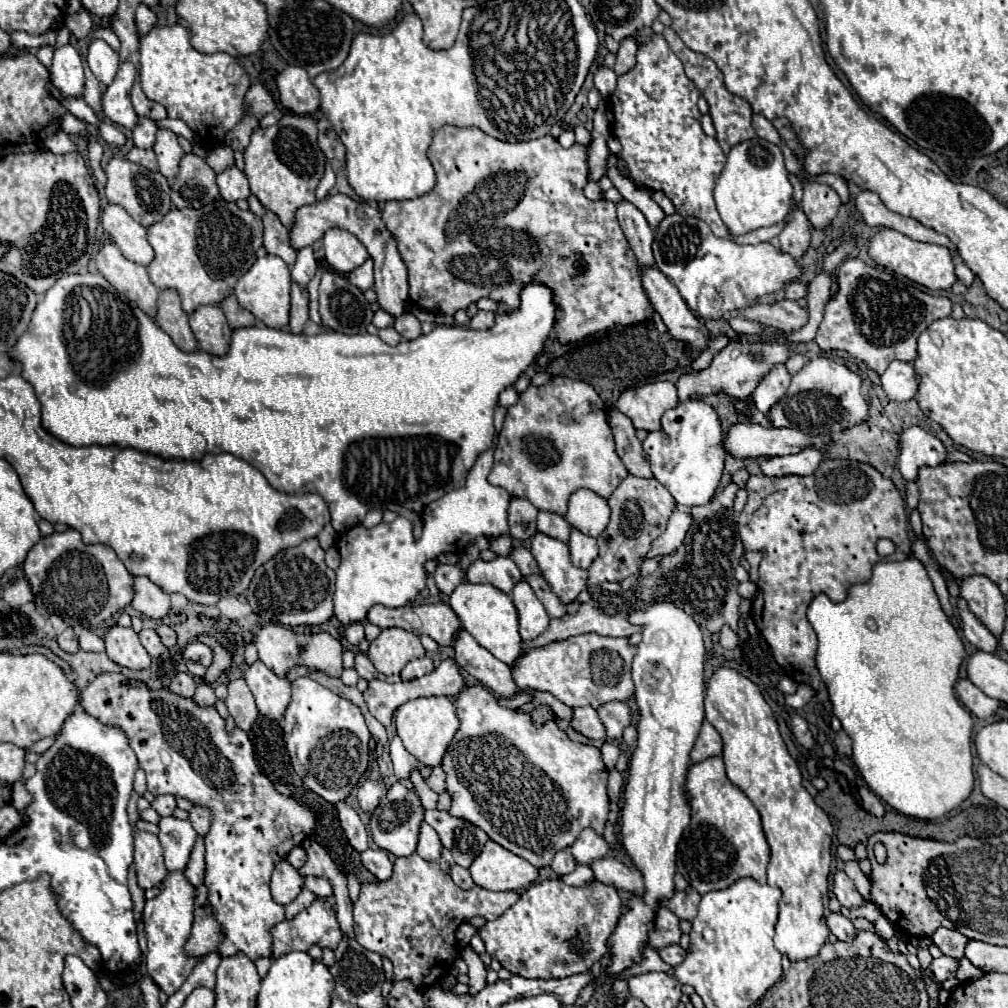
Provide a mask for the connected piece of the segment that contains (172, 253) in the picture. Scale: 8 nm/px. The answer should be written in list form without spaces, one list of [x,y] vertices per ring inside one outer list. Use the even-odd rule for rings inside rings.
[[[214,201],[202,209],[172,207],[162,221],[148,227],[148,243],[154,249],[154,259],[146,267],[150,281],[158,289],[176,289],[182,309],[192,313],[198,305],[218,305],[254,265],[256,249],[262,245],[262,219],[226,201]],[[214,231],[220,231],[220,239],[214,239]]]

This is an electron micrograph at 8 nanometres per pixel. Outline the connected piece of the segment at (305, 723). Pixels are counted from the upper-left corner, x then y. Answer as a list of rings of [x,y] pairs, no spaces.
[[[310,677],[292,683],[292,701],[284,713],[284,743],[304,785],[330,803],[344,801],[368,767],[370,733],[360,709]]]

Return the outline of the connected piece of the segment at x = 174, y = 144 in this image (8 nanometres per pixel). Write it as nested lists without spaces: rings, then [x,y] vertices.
[[[158,129],[154,153],[158,157],[158,169],[166,179],[176,177],[178,173],[178,161],[184,155],[184,151],[178,145],[178,135],[170,129]]]

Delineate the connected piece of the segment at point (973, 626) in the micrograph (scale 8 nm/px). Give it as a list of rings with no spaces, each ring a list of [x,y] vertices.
[[[958,601],[958,609],[960,609],[960,615],[962,615],[962,621],[964,621],[964,635],[966,639],[978,649],[978,651],[986,651],[986,653],[996,653],[998,649],[998,637],[992,635],[984,623],[980,623],[980,619],[968,611],[966,607],[966,601]]]

